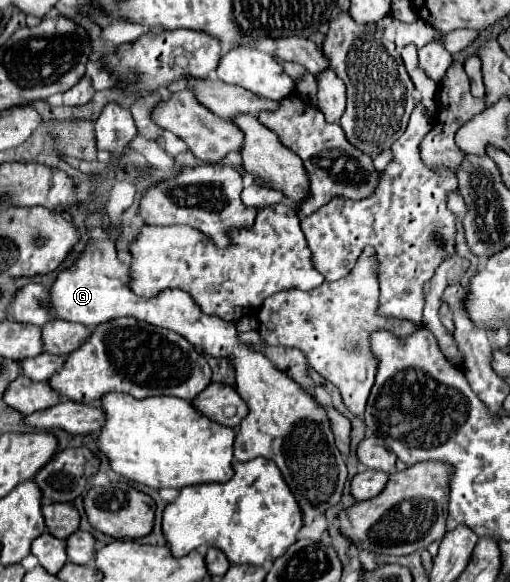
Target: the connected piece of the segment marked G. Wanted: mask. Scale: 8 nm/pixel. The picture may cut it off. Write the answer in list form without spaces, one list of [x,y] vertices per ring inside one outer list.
[[[88,215],[86,225],[94,243],[86,247],[84,255],[70,269],[62,271],[48,289],[54,315],[64,321],[84,323],[90,329],[118,317],[134,317],[162,329],[172,329],[202,353],[214,359],[230,361],[236,375],[236,391],[248,405],[248,415],[242,419],[234,441],[234,459],[272,459],[302,507],[304,525],[310,525],[318,513],[324,513],[328,507],[336,505],[346,483],[346,463],[338,449],[334,449],[332,425],[326,409],[266,355],[242,343],[234,323],[216,315],[206,315],[190,293],[182,289],[164,289],[154,297],[136,295],[130,289],[130,267],[118,261],[116,247],[104,231],[104,217]]]

